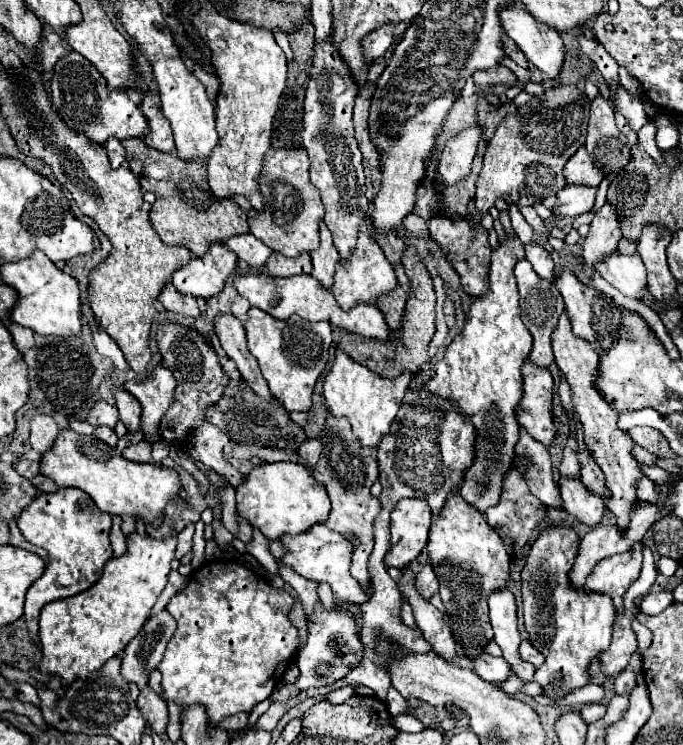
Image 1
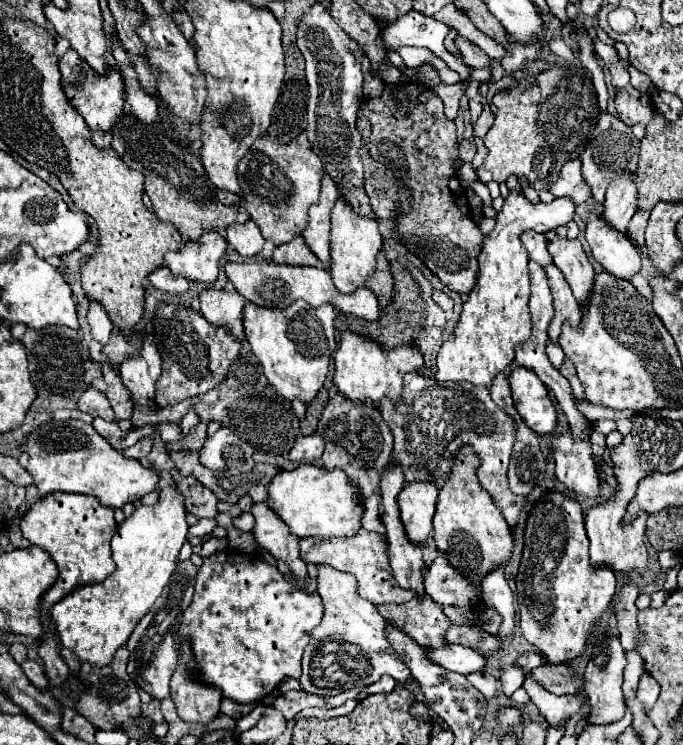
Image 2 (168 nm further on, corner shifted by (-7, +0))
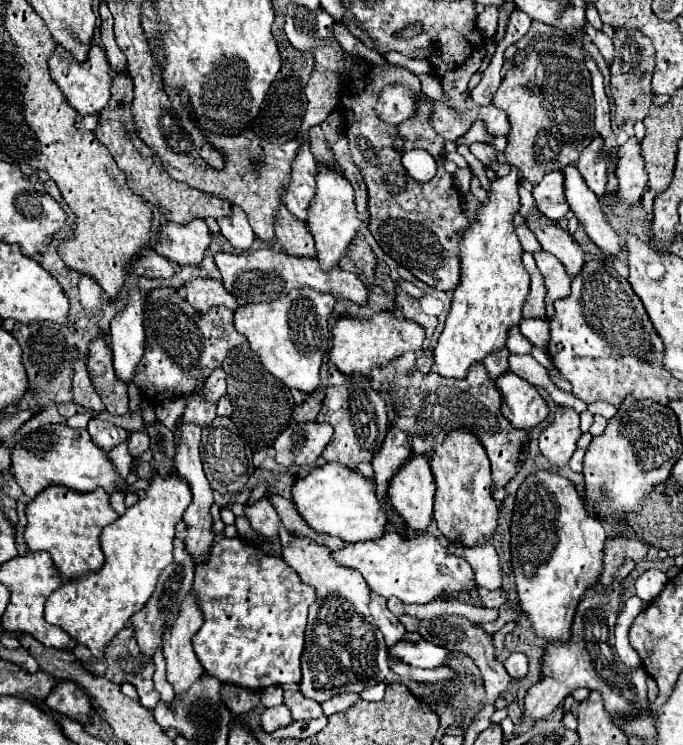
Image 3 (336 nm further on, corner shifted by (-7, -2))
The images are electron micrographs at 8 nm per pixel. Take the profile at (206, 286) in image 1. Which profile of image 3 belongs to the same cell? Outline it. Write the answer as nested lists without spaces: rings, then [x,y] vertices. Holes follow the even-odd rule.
[[[193,219],[187,225],[177,225],[167,221],[159,227],[159,241],[155,243],[155,251],[169,261],[179,265],[197,265],[201,263],[205,249],[211,243],[209,227],[203,219]]]

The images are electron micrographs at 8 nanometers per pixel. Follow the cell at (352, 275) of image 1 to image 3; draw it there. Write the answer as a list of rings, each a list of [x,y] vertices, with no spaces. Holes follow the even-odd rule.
[[[317,163],[317,193],[313,197],[313,203],[309,205],[307,227],[315,239],[317,261],[321,263],[323,271],[335,267],[337,261],[347,253],[347,247],[351,245],[353,237],[359,233],[361,223],[363,221],[357,217],[353,203],[353,187],[349,185],[349,181],[343,177],[343,173],[337,167]]]

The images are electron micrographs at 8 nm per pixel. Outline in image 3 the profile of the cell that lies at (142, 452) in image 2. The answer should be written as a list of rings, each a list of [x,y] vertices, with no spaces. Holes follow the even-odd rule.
[[[135,431],[135,433],[131,433],[127,445],[129,445],[129,453],[133,457],[139,457],[143,451],[149,449],[149,437],[145,431]]]

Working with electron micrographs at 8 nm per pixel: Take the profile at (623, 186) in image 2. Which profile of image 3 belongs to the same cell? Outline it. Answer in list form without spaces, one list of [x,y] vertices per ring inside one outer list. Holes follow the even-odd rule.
[[[629,137],[619,147],[619,165],[617,165],[619,189],[615,201],[623,201],[625,205],[635,205],[643,191],[647,189],[647,171],[641,155],[641,143],[635,137]]]

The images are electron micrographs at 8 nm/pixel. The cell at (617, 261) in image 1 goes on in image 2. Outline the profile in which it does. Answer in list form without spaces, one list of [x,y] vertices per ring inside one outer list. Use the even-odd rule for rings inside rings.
[[[591,215],[585,231],[595,263],[617,279],[631,281],[641,271],[641,255],[627,235],[611,229],[599,215]]]

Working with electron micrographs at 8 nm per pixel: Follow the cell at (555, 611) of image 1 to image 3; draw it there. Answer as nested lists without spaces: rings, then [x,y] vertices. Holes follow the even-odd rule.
[[[537,471],[519,485],[511,519],[511,563],[521,609],[545,641],[569,639],[579,599],[601,577],[605,539],[601,521],[585,511],[585,501],[565,477]]]

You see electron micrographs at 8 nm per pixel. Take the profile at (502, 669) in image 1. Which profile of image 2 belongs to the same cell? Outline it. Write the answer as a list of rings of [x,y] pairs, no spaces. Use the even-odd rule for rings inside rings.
[[[443,645],[437,649],[429,649],[427,659],[449,671],[457,671],[461,675],[485,671],[485,665],[487,665],[485,655],[463,645]]]

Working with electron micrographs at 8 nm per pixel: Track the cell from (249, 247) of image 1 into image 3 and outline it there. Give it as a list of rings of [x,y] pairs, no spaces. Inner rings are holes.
[[[233,205],[233,213],[225,219],[217,221],[221,235],[237,249],[237,251],[247,251],[251,247],[251,243],[255,241],[255,233],[247,221],[247,215]]]

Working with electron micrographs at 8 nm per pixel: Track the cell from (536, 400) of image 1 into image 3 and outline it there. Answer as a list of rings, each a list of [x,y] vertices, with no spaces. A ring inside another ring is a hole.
[[[507,371],[505,375],[501,375],[501,379],[497,379],[495,385],[503,399],[501,411],[513,427],[529,431],[549,415],[549,407],[539,391],[515,373]]]

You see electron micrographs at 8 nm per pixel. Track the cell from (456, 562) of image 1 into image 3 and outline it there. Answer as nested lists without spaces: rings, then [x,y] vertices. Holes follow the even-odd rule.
[[[451,431],[443,443],[431,451],[431,471],[435,475],[435,521],[449,541],[477,545],[493,537],[497,527],[497,503],[491,497],[491,467],[481,441],[469,431]]]

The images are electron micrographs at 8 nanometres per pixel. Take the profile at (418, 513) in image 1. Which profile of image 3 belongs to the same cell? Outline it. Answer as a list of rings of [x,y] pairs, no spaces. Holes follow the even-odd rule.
[[[411,455],[389,481],[389,501],[413,531],[425,531],[433,515],[435,479],[427,455]]]

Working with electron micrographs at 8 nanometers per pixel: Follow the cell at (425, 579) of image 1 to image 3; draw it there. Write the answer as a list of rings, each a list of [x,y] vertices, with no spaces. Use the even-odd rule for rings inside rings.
[[[501,587],[501,591],[489,591],[489,589],[479,589],[479,597],[483,601],[483,607],[495,607],[499,609],[507,601],[507,591]]]

